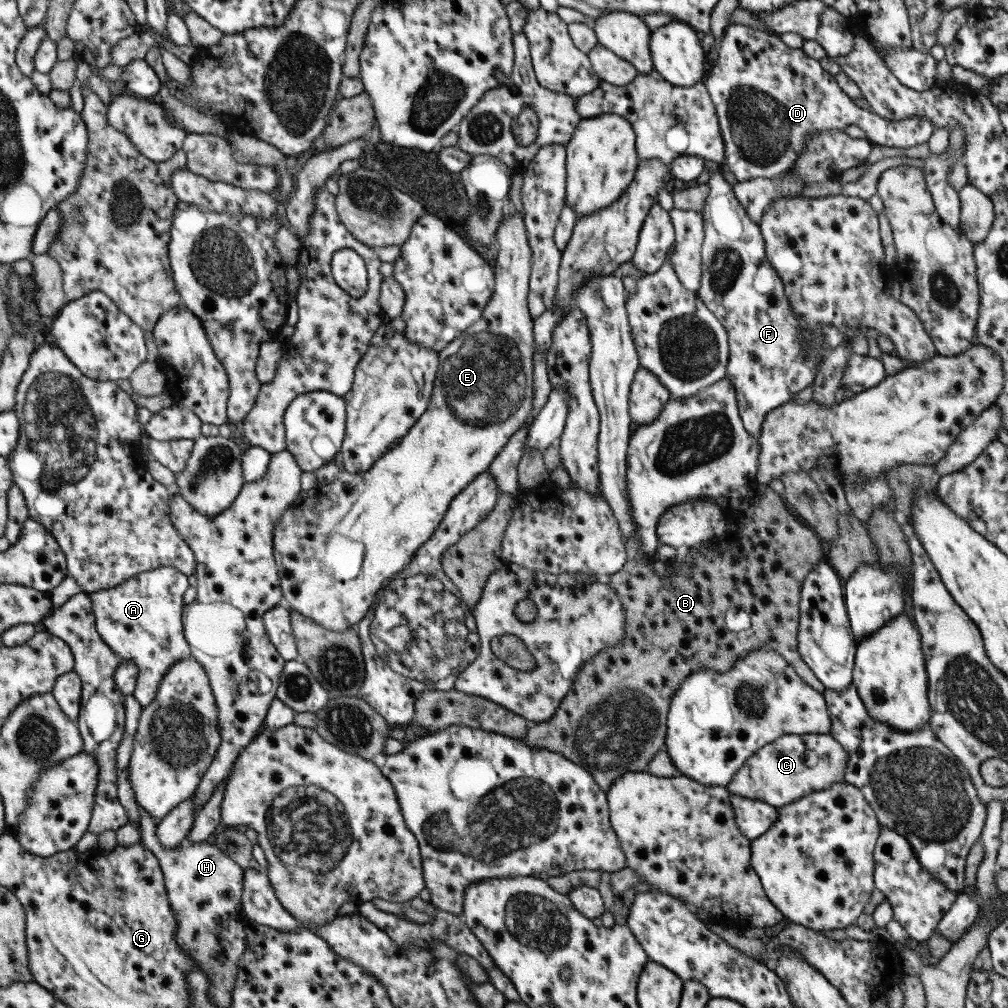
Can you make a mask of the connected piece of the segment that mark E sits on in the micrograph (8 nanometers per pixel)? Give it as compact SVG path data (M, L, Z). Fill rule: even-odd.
M513 212L502 218L496 235L494 236L499 250L495 260L494 286L487 304L483 307L481 316L468 326L458 338L454 338L447 346L444 346L438 354L438 367L435 371L434 383L429 402L424 413L415 420L410 429L395 442L395 445L385 451L365 472L349 474L347 471L339 472L335 480L327 485L316 485L307 491L297 494L294 502L279 516L272 530L272 556L276 564L279 577L279 586L282 594L282 603L291 611L301 614L303 618L315 622L315 625L323 629L335 632L355 628L359 620L363 619L367 609L374 605L377 592L386 585L387 580L405 568L411 562L411 558L423 542L431 536L433 529L442 522L443 516L450 506L451 500L463 490L471 481L475 480L491 464L491 461L501 452L507 444L509 437L519 430L529 418L534 390L532 387L532 352L534 351L534 340L532 333L532 316L527 306L528 281L531 270L531 251L527 244L526 228L523 224L522 215Z

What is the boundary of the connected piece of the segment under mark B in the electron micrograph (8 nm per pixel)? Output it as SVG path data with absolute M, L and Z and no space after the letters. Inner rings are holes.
M765 484L754 485L749 490L749 493L747 493L747 496L742 499L741 506L739 506L737 511L739 514L735 514L735 520L731 522L731 534L723 534L720 538L712 537L709 540L709 548L707 548L707 550L703 550L701 546L688 548L684 551L684 555L681 557L679 567L675 567L673 563L670 567L667 566L667 569L670 569L669 577L666 578L668 583L664 583L664 580L656 573L652 564L644 565L643 563L631 562L630 560L626 560L617 572L601 578L602 582L606 582L606 584L614 590L619 602L622 602L622 607L625 612L625 630L622 641L618 645L607 647L597 654L594 654L590 659L587 659L577 671L567 694L561 699L553 716L547 721L529 724L527 734L524 738L521 738L521 741L525 741L537 752L550 750L551 752L561 754L570 762L577 764L577 766L582 766L583 770L587 770L587 772L589 772L595 779L597 786L603 792L607 792L607 790L609 790L609 785L614 781L614 778L617 778L626 772L645 771L651 758L664 746L666 714L671 697L674 695L676 689L679 688L680 682L683 682L683 679L688 674L691 674L696 670L709 668L716 673L731 670L732 664L737 658L760 646L766 646L777 652L789 666L792 666L793 670L800 676L800 679L807 683L807 686L810 686L813 690L823 692L825 689L824 686L815 678L811 669L802 661L802 658L798 653L796 634L798 630L799 616L798 602L800 599L800 590L803 579L806 577L806 574L819 563L819 561L825 560L825 548L818 536L811 529L807 529L803 526L797 519L797 516L789 510L783 499L780 496L777 496L777 494ZM735 608L741 610L741 612L745 612L745 614L748 614L749 616L750 626L745 631L732 632L726 630L724 624L725 612ZM635 690L645 694L645 698L649 698L649 704L651 704L651 706L639 706L639 696L637 696L637 704L635 704Z

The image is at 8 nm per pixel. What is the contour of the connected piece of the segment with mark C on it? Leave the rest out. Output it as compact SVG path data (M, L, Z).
M787 734L760 746L733 773L725 787L729 793L766 802L769 806L780 807L796 801L811 791L825 790L836 782L843 781L845 761L847 761L845 749L834 738L831 738L830 734Z

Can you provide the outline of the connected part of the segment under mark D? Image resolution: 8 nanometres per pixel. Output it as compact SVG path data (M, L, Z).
M741 24L727 25L721 46L717 50L717 61L711 72L704 77L705 88L715 107L715 114L723 140L724 159L722 166L741 182L754 178L777 177L783 174L805 150L805 140L812 132L845 130L855 125L863 129L866 139L873 145L891 148L909 148L925 143L934 126L927 119L904 118L885 120L864 105L857 106L837 85L834 76L824 72L819 61L803 54L800 49L791 49L779 41L776 34L761 32Z

